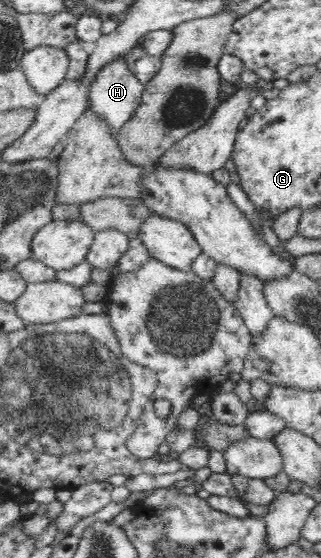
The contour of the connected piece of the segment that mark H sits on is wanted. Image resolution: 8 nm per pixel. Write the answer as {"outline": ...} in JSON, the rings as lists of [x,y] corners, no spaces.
{"outline":[[[123,56],[122,59],[106,64],[106,66],[96,74],[96,80],[92,82],[89,92],[89,108],[91,108],[95,114],[99,114],[99,116],[109,124],[111,133],[116,137],[118,130],[134,116],[136,108],[140,106],[144,88],[145,85],[130,72],[126,58]]]}

